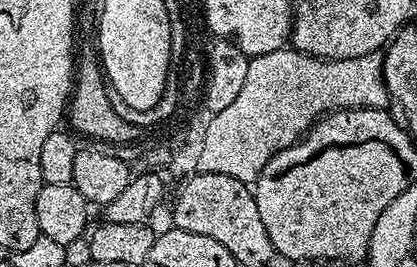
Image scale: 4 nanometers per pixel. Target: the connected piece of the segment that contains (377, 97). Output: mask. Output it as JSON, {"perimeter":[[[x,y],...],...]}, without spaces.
{"perimeter":[[[292,48],[250,58],[239,97],[223,112],[214,114],[207,125],[198,171],[256,183],[271,156],[305,137],[318,118],[335,110],[388,107],[391,99],[381,75],[381,59],[380,53],[351,60],[312,58]]]}

